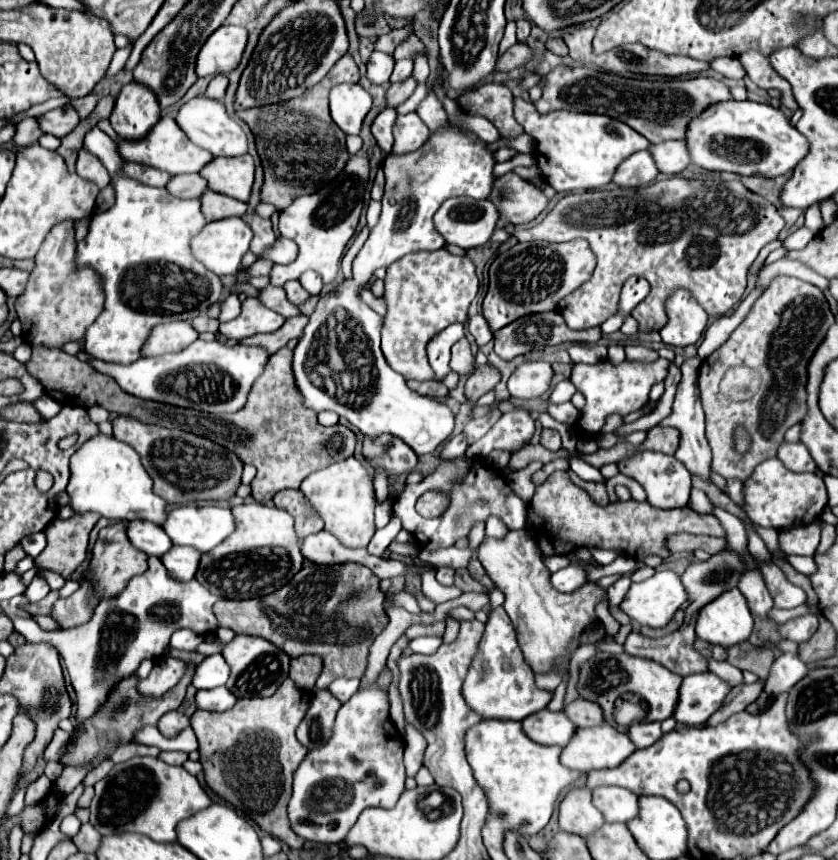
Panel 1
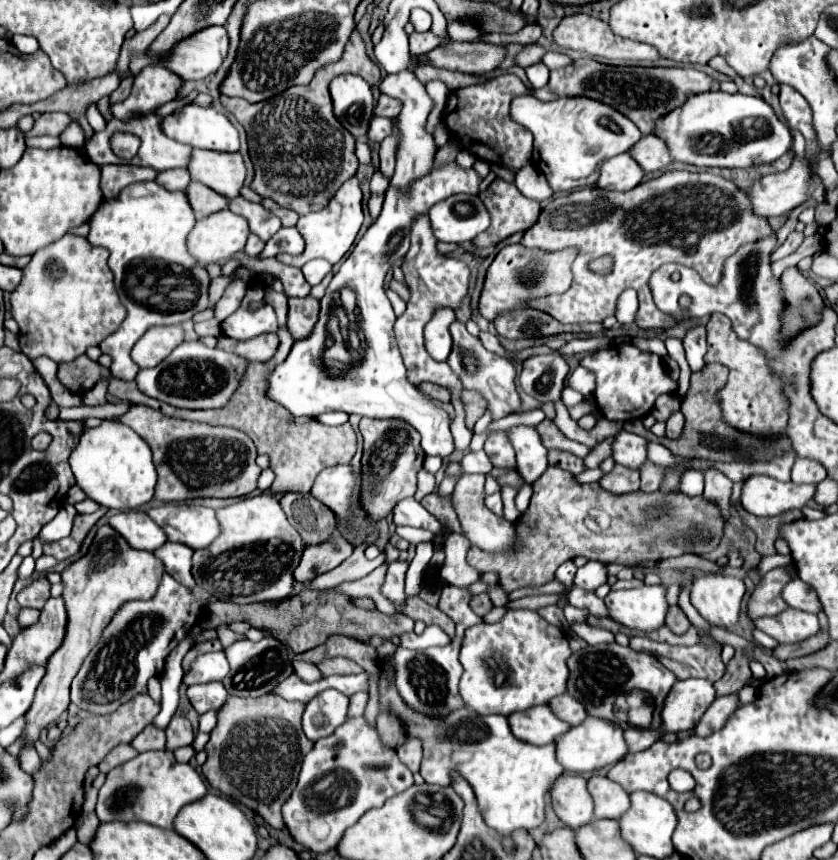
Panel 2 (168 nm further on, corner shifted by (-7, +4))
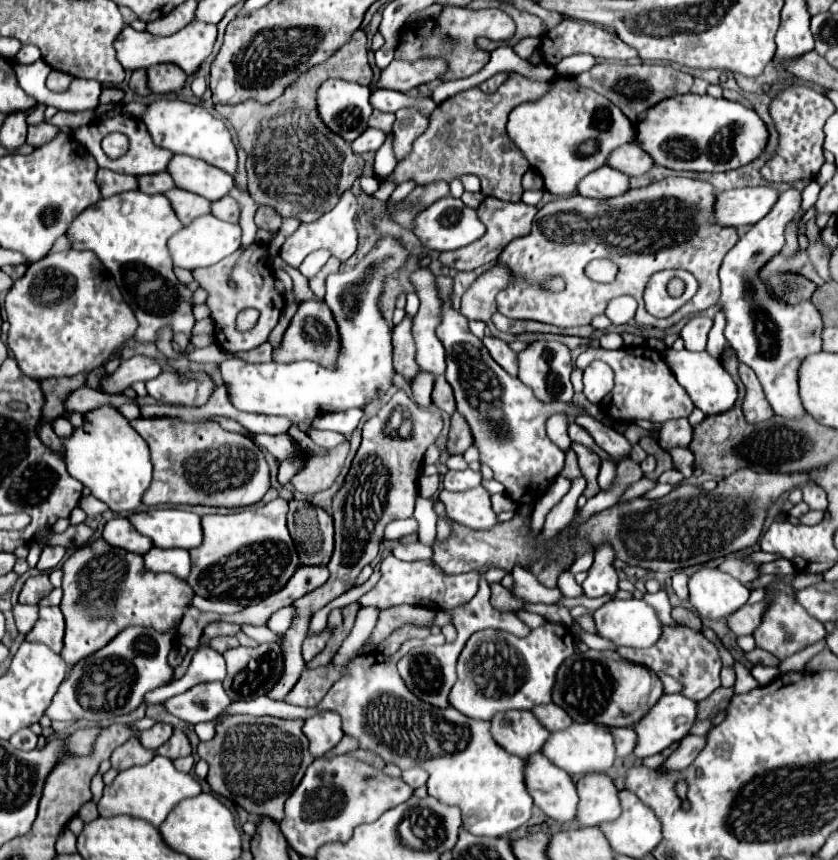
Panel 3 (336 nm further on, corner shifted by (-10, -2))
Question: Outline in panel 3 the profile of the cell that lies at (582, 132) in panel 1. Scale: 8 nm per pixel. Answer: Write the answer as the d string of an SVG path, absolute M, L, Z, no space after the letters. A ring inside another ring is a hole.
M557 77L557 79L553 79L553 87L547 95L543 95L537 101L521 103L519 107L515 107L509 113L507 135L517 145L517 149L525 155L531 169L535 169L541 175L545 191L565 197L565 195L577 193L579 179L583 179L587 173L603 167L605 159L609 157L609 153L613 149L621 147L623 143L629 143L635 135L635 129L633 129L633 123L609 99L591 91L589 87L579 87L579 85L575 87L573 79Z

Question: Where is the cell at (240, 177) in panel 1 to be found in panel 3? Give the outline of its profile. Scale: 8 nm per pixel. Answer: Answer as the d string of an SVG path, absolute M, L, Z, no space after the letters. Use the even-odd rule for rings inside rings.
M173 155L167 173L175 179L175 187L201 195L209 201L225 197L233 187L233 177L229 173L189 155Z

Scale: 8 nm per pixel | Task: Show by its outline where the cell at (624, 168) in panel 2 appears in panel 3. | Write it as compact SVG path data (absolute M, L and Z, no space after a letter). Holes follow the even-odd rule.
M599 167L599 171L591 171L591 175L579 181L577 193L593 199L609 199L625 193L629 189L627 181L629 177L621 171L615 171L611 167Z

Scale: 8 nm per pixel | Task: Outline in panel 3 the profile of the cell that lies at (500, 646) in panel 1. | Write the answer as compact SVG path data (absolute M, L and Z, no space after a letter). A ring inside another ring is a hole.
M545 623L527 637L515 637L497 629L473 633L457 661L457 681L451 687L449 705L471 719L489 721L499 711L531 709L551 703L551 689L559 665L575 651L575 637L563 625Z

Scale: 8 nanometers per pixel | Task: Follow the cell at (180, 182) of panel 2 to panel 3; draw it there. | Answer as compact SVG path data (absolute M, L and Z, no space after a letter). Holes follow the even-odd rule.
M167 171L155 173L155 175L141 175L139 177L139 189L143 193L149 193L149 195L165 193L165 191L169 191L173 187L175 187L175 183L173 183L173 179L171 179L171 175Z

